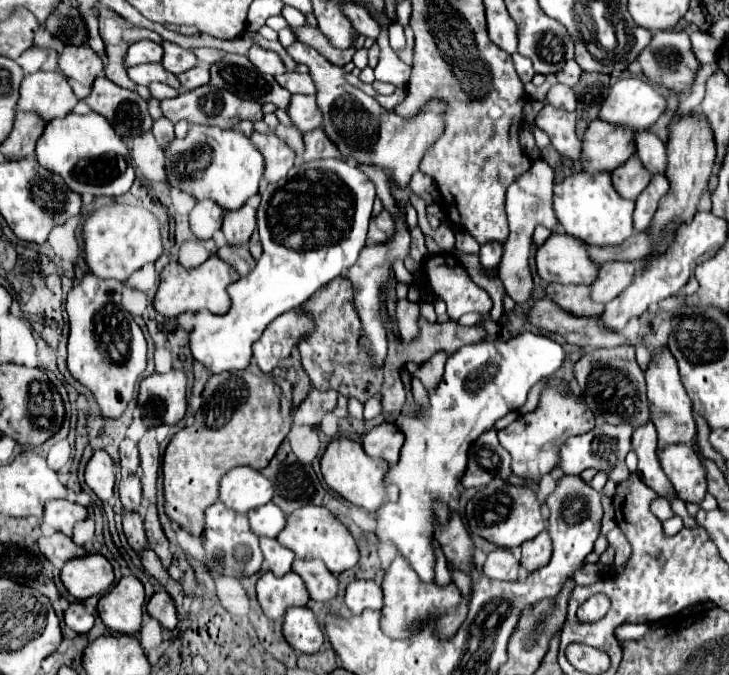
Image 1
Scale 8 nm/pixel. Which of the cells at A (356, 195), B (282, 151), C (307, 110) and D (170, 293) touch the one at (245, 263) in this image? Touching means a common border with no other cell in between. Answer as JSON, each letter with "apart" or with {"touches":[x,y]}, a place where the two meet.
{"A":{"touches":[250,270]},"B":"apart","C":"apart","D":{"touches":[229,264]}}

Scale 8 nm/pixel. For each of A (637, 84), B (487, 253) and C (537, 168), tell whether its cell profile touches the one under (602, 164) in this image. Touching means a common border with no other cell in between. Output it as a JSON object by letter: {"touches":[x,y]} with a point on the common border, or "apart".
{"A":{"touches":[618,123]},"B":"apart","C":"apart"}

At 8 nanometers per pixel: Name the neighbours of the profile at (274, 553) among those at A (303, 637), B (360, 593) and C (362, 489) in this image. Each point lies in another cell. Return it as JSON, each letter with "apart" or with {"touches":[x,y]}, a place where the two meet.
{"A":"apart","B":"apart","C":"apart"}

